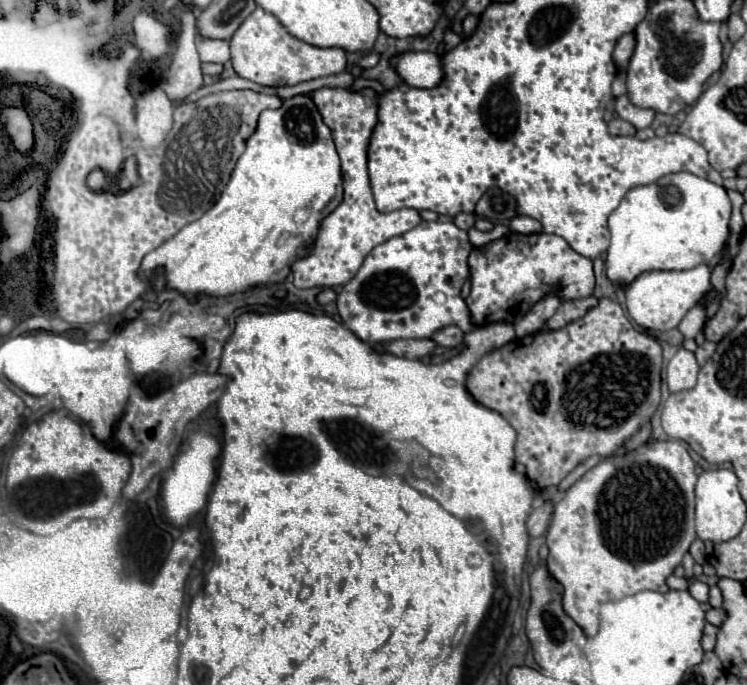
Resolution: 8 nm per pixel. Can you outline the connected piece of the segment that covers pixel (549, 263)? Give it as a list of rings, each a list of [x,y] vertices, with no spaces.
[[[510,233],[498,241],[492,241],[484,247],[476,247],[470,253],[470,295],[466,299],[472,323],[486,325],[496,321],[516,321],[538,299],[552,291],[556,283],[562,283],[562,299],[582,299],[592,295],[594,289],[594,273],[592,261],[572,251],[572,247],[558,235],[548,233],[534,233],[534,235],[520,235]]]

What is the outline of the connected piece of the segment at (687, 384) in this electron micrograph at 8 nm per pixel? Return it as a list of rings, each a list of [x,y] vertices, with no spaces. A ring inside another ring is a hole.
[[[680,347],[678,353],[668,363],[668,389],[670,391],[686,391],[696,385],[700,365],[696,363],[694,353]]]

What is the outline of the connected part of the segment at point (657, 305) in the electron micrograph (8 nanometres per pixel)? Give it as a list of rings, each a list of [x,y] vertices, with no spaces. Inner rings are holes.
[[[706,263],[686,271],[648,271],[638,275],[632,283],[622,285],[626,295],[628,315],[646,329],[670,331],[678,327],[682,317],[704,297],[710,289],[710,267]]]

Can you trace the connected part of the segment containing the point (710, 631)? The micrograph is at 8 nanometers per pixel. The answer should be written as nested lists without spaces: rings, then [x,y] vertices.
[[[706,625],[704,629],[704,637],[702,637],[702,645],[704,645],[704,651],[712,651],[714,649],[714,643],[716,643],[716,635],[718,635],[718,627],[714,625]]]

